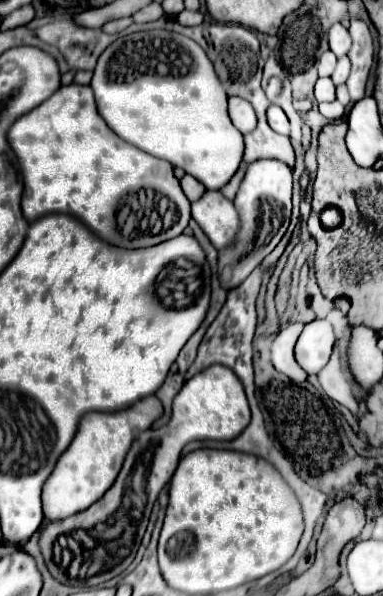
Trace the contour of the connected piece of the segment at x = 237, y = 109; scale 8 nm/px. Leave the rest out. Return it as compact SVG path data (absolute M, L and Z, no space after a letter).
M229 98L229 116L231 116L235 128L239 128L239 132L243 132L243 134L249 134L257 126L255 110L243 98Z

